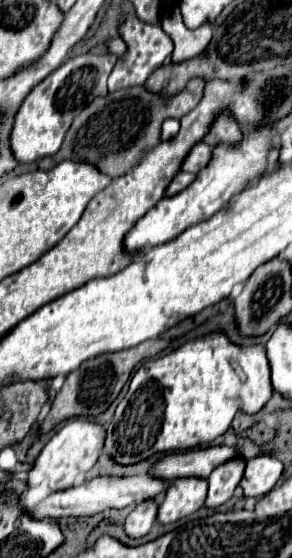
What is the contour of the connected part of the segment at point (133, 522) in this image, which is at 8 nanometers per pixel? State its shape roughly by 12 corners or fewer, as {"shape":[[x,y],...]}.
{"shape":[[157,502],[135,506],[123,524],[129,538],[143,538],[157,518]]}

